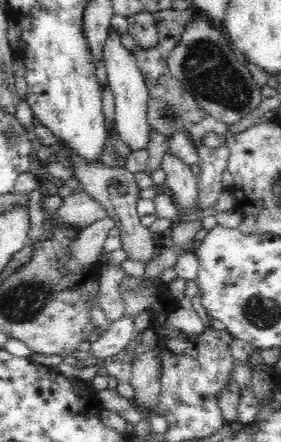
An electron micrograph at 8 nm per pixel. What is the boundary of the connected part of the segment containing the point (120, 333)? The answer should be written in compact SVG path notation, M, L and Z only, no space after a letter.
M120 319L113 321L100 338L91 343L90 352L93 357L104 360L110 356L120 356L130 343L134 331L134 320Z

